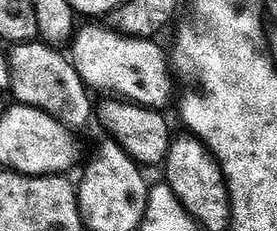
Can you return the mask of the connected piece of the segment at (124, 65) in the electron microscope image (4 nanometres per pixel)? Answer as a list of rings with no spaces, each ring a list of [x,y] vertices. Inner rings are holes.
[[[108,25],[81,26],[71,44],[70,58],[76,64],[78,74],[84,78],[85,87],[93,92],[108,91],[104,93],[111,93],[140,107],[164,109],[174,99],[174,72],[170,66],[169,52],[163,51],[158,44],[151,39],[131,39]]]

